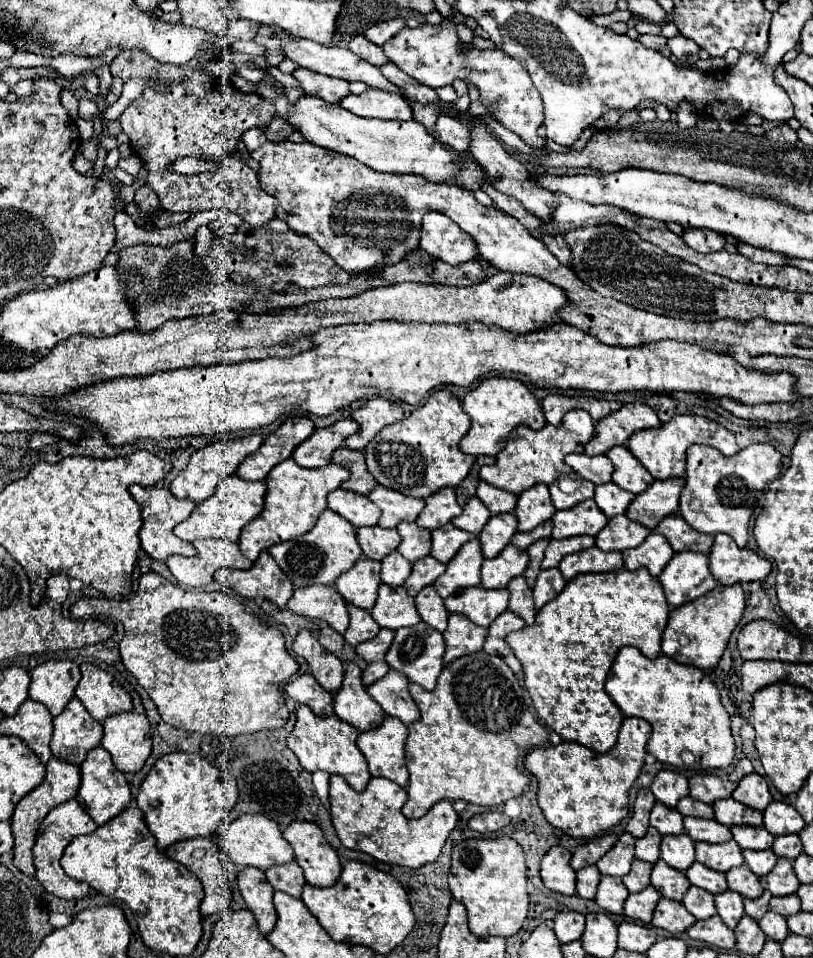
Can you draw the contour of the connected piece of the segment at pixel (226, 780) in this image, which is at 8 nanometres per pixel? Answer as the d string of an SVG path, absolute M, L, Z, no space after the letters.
M172 752L156 760L140 786L136 804L144 812L148 830L156 836L158 850L166 850L174 842L214 834L220 820L234 808L236 798L238 788L232 774L220 772L198 754Z

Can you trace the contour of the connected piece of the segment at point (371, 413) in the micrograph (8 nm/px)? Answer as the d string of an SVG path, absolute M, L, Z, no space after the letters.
M372 398L362 408L352 410L350 418L358 422L360 430L354 436L346 438L346 446L350 450L364 450L366 444L370 440L374 440L384 426L402 420L404 418L404 410L400 408L400 404L396 404L392 400Z

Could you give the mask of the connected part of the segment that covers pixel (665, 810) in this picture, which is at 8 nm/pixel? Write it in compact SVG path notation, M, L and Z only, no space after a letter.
M656 802L650 814L650 826L654 826L660 834L680 834L684 832L682 828L682 814L678 810L664 806L662 802Z

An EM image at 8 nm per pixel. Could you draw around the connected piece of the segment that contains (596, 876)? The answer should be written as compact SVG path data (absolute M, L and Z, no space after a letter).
M586 866L584 870L576 872L576 894L580 898L594 898L596 886L600 882L600 872L596 866Z

